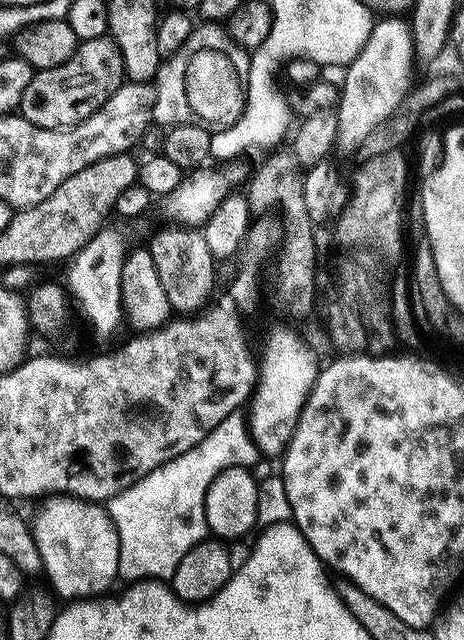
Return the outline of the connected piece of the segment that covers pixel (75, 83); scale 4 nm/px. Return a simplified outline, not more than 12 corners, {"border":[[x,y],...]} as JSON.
{"border":[[108,35],[33,74],[18,111],[40,127],[74,127],[125,82]]}

